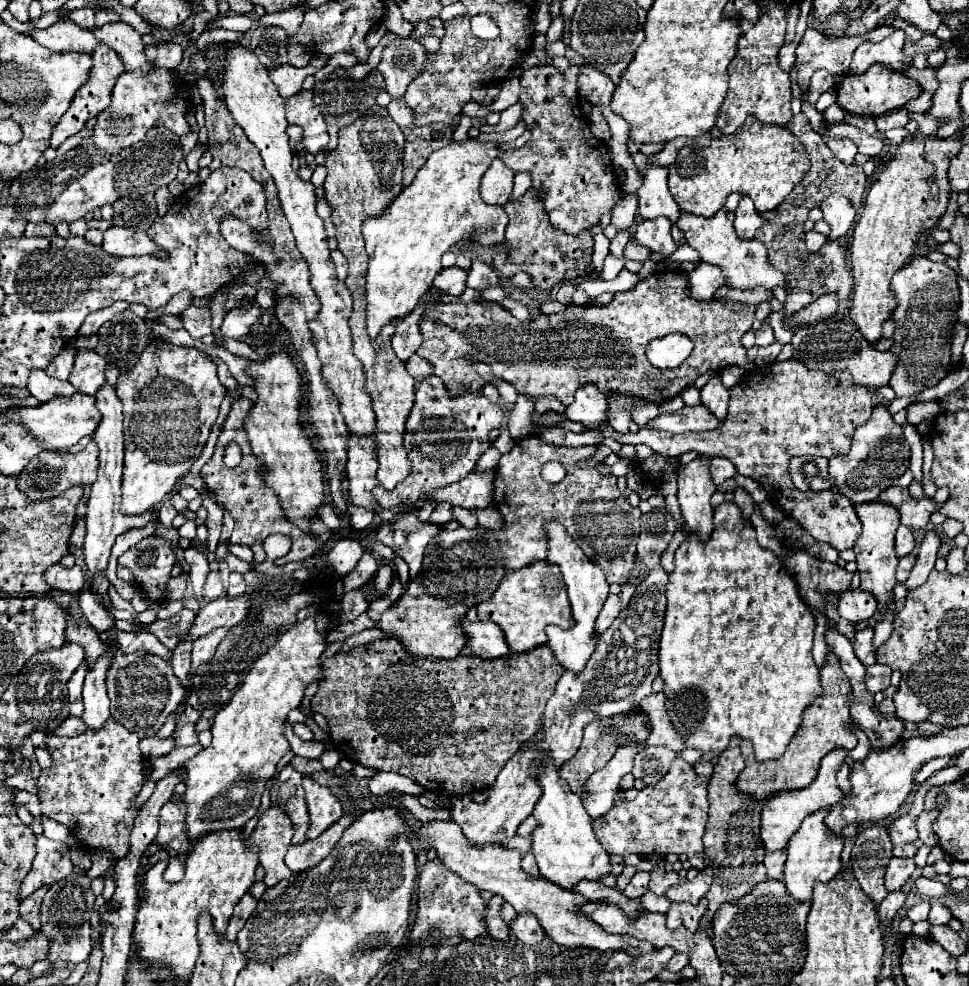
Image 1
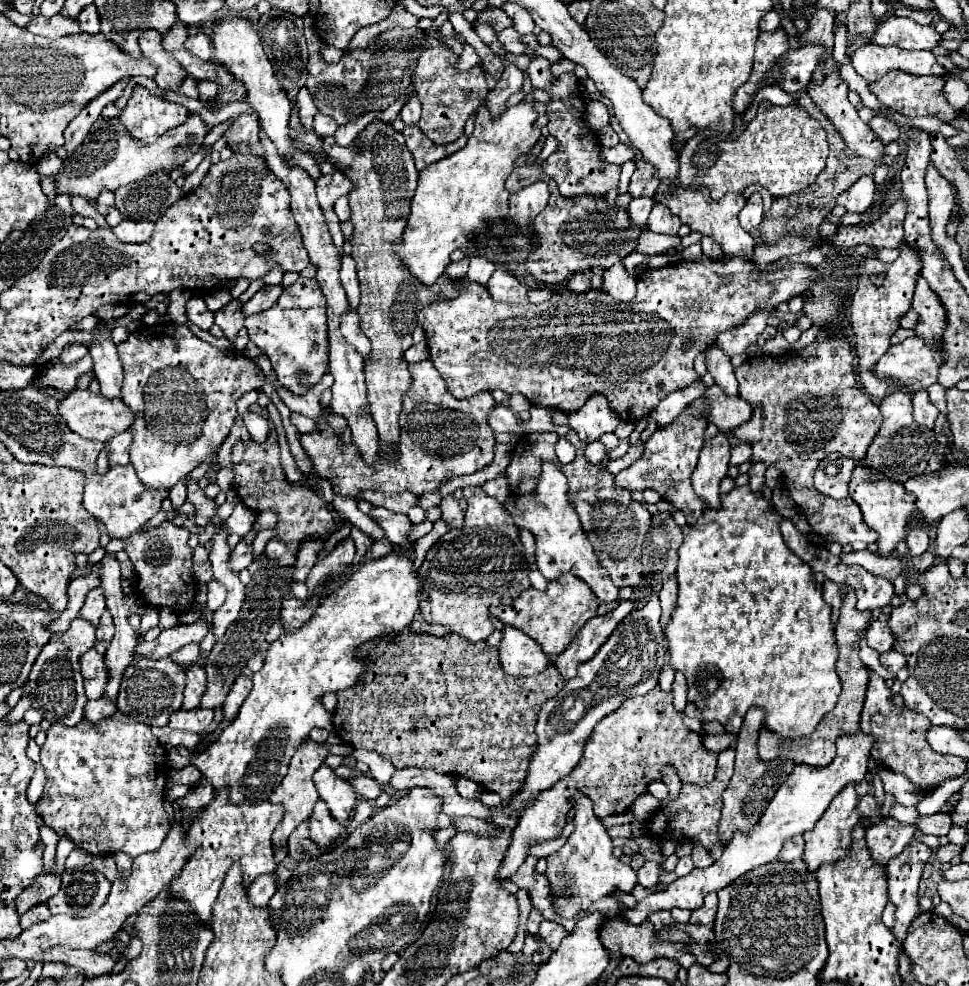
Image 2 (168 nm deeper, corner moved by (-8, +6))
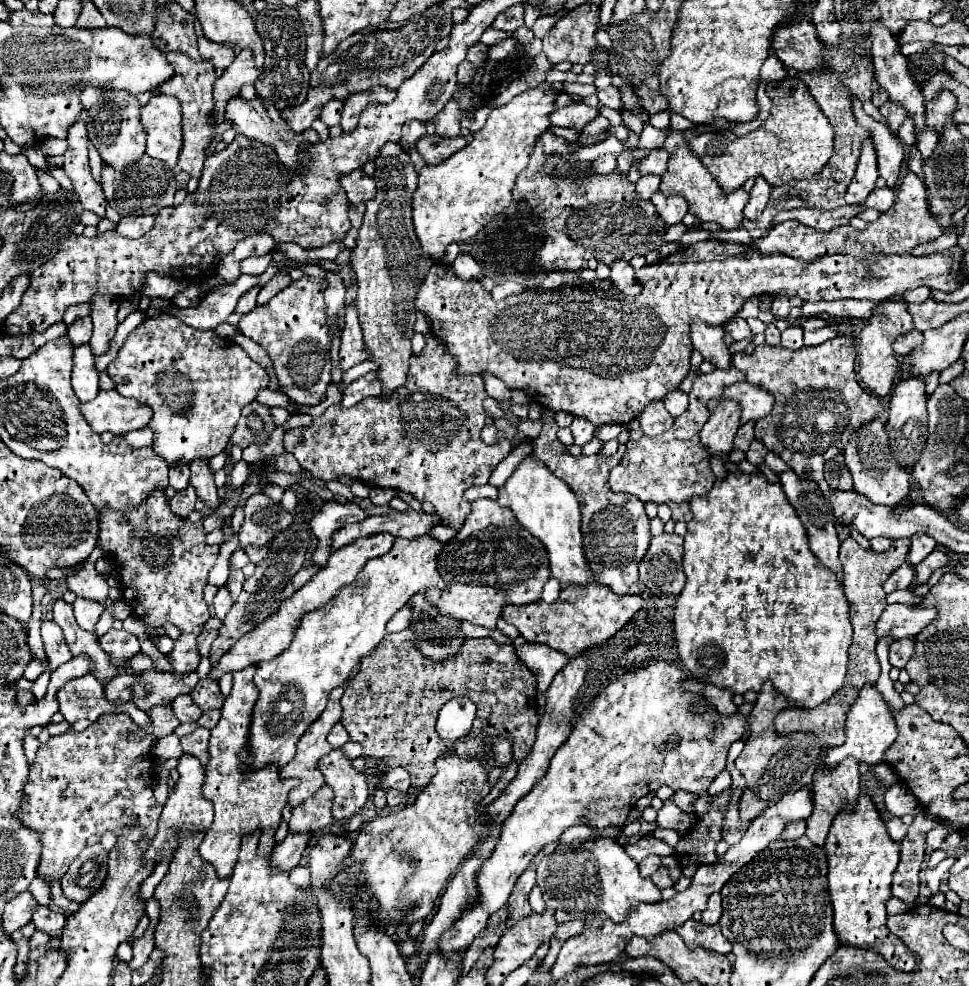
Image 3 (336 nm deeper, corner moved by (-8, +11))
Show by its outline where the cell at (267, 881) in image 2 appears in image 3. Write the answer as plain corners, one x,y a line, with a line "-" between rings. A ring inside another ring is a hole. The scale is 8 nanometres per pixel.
289,834
281,844
277,844
273,848
273,854
269,856
271,870
287,872
295,868
309,846
309,838
309,834

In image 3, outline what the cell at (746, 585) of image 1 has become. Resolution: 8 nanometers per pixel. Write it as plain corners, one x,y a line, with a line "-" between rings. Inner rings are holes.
729,472
725,480
715,482
713,488
705,496
693,496
691,498
691,512
693,520
687,522
687,534
685,534
685,554
683,554
683,572
687,576
685,588
677,596
675,606
675,644
681,662
685,668
697,676
705,684
713,684
721,690
729,690
731,694
745,694
745,692
759,692
763,682
771,680
773,688
783,694
789,702
789,708
815,708
817,704
829,700
841,686
847,672
847,648
851,642
851,622
849,622
849,604
843,594
843,586
837,582
835,574
825,568
819,558
809,550
805,528
801,526
801,520
797,518
793,506
785,498
785,492
779,484
769,484
765,476
759,474
743,474
743,472

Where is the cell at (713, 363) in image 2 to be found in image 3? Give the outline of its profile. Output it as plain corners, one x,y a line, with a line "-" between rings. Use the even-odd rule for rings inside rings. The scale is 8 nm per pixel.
693,322
691,326
691,342
693,348
701,352
701,356
711,362
719,370
731,368
731,354
727,344
723,342
723,328
705,326
705,322

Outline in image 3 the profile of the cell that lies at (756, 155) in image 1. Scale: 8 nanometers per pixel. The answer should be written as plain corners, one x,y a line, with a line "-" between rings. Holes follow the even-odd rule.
785,78
777,84
769,84
769,98
773,100
769,118
747,136
727,140
707,132
689,142
689,150
705,164
725,196
739,190
745,180
755,176
763,176
771,186
781,186
789,180
807,180
821,172
833,154
833,128
799,78

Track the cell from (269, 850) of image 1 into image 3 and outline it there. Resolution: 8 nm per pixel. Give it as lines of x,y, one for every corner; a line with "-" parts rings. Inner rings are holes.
329,702
329,706
323,710
321,718
317,718
317,722
313,722
313,726
309,726
309,730
297,742
297,754
295,754
295,758
287,766
283,766
279,770
279,776
283,780
285,778
299,778
299,784
289,792
289,806
291,806
291,810
295,806
301,806
307,798
311,798
325,784
323,782
323,774
317,768
317,762
319,762
321,756
327,756
333,750
333,746
327,742
327,732
331,730
331,726
335,722
339,722
339,718
341,718
341,704
339,702

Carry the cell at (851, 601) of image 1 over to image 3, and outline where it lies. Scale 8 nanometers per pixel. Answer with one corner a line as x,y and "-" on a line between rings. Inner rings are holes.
901,564
885,582
885,592
891,594
895,590
901,590
901,588
909,588
915,580
915,572
909,564

